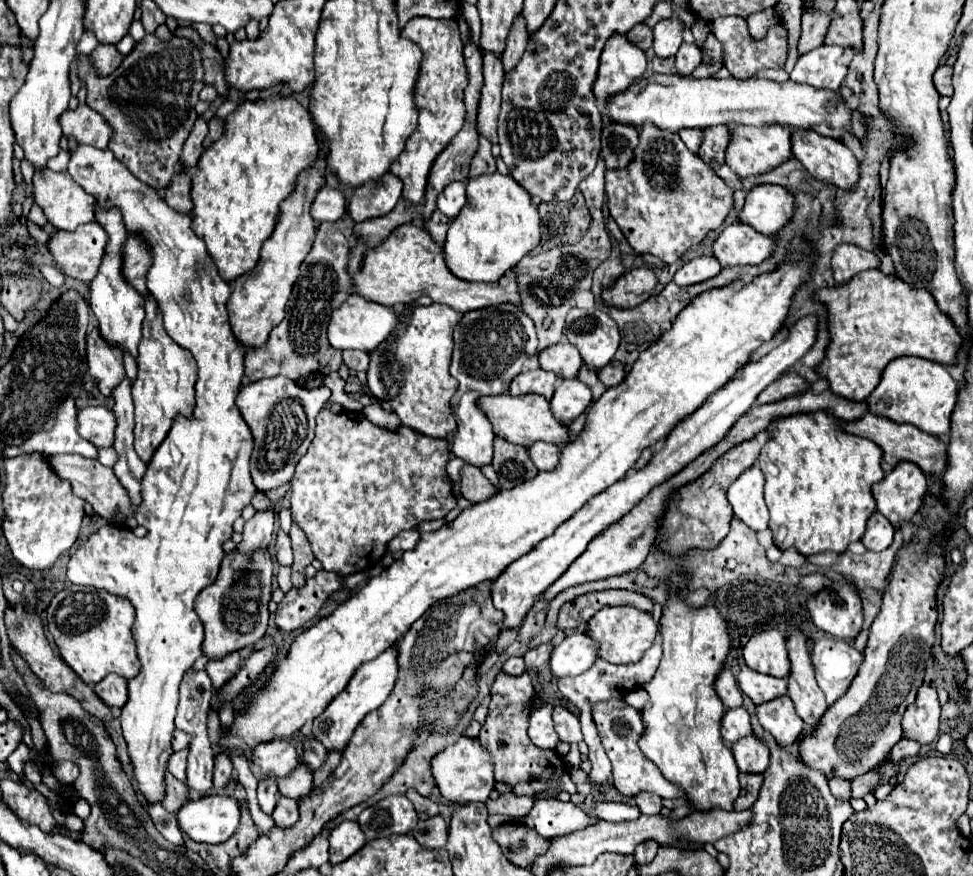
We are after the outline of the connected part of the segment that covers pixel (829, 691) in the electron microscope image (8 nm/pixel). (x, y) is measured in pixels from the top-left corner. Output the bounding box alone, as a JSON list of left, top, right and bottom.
[811,638,861,704]

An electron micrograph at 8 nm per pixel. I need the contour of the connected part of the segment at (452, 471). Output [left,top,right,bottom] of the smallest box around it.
[447,456,467,498]

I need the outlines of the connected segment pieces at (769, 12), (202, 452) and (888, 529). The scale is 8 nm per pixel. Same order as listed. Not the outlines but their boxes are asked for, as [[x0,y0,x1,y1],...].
[[747,8,781,40],[67,144,257,802],[861,512,895,552]]

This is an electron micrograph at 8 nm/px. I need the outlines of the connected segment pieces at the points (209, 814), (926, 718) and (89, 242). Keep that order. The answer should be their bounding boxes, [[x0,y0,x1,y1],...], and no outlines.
[[179,794,239,844],[903,684,939,746],[47,222,107,282]]

